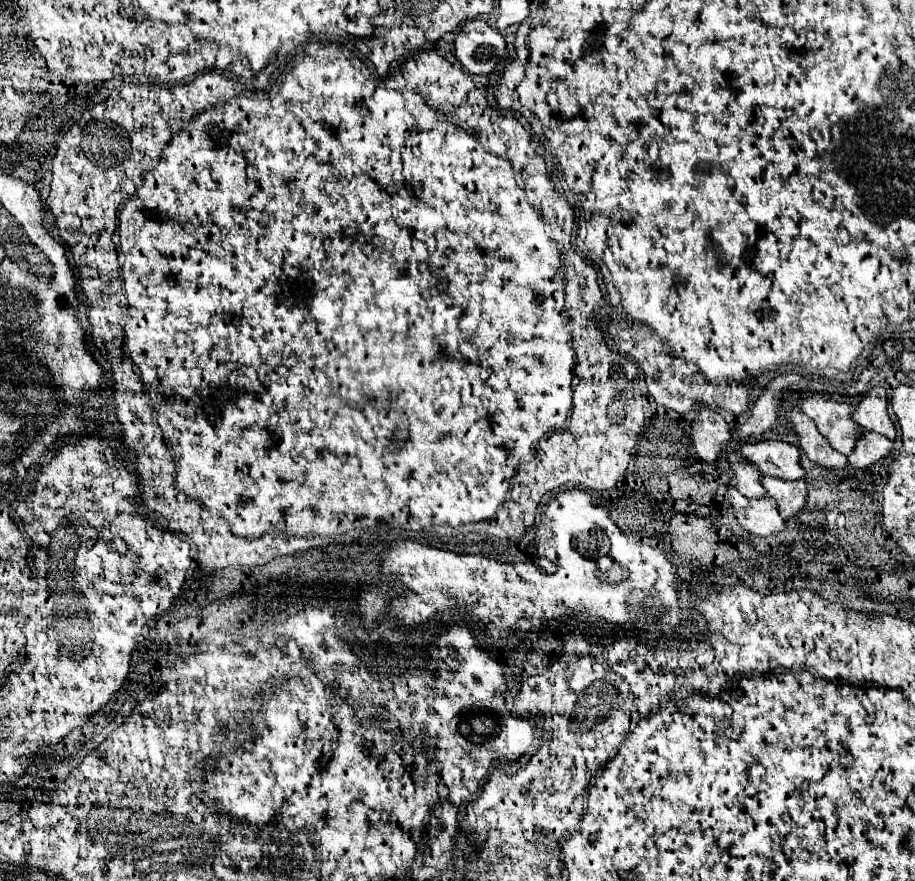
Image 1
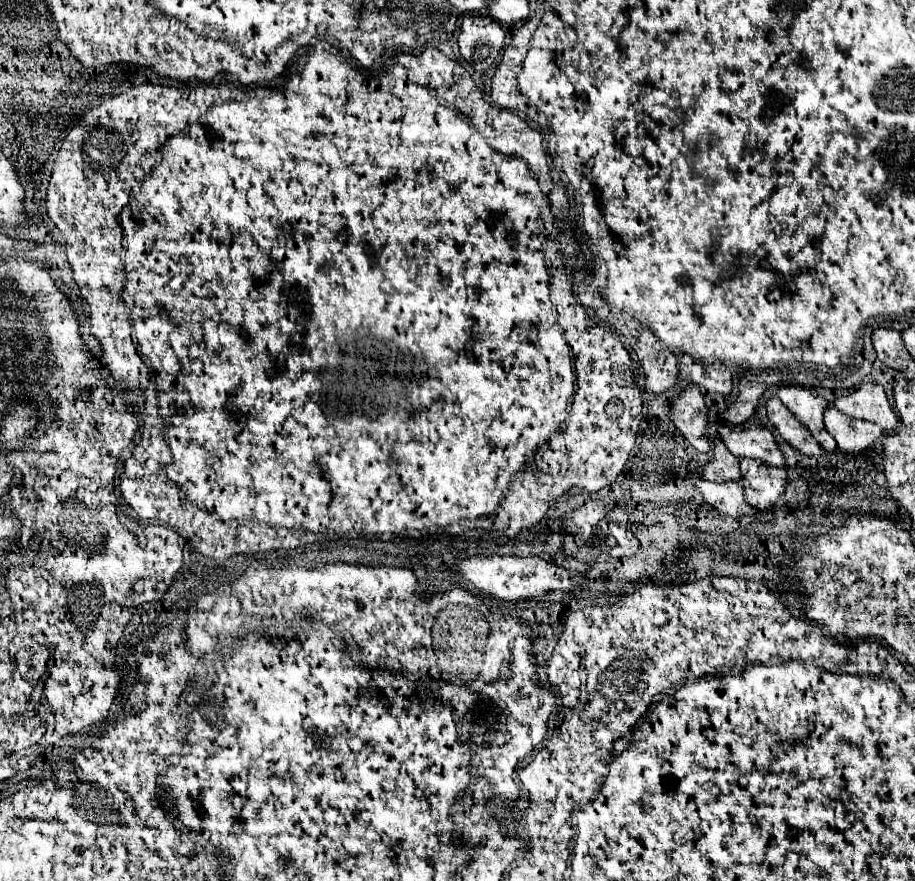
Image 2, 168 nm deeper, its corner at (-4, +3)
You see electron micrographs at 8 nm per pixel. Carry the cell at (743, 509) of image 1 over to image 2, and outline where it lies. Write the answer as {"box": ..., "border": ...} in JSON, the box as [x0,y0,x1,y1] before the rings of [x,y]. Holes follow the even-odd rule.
{"box":[694,478,758,516],"border":[[[700,478],[700,480],[696,480],[694,486],[702,492],[704,500],[722,514],[728,514],[728,516],[750,514],[752,516],[758,512],[756,508],[746,504],[740,482],[708,482],[708,480]]]}

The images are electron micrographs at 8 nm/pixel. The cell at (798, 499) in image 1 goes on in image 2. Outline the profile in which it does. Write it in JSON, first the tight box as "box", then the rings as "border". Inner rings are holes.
{"box":[740,458,786,510],"border":[[[752,458],[740,460],[740,482],[746,494],[746,502],[758,510],[768,510],[786,486],[786,470],[766,466],[766,462],[754,462]]]}

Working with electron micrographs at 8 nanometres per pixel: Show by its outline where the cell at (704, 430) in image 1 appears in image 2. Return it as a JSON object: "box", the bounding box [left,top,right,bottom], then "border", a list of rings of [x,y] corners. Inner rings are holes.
{"box":[670,386,712,452],"border":[[[688,386],[678,392],[678,396],[672,402],[670,420],[698,452],[710,452],[712,442],[706,432],[708,408],[696,386]]]}

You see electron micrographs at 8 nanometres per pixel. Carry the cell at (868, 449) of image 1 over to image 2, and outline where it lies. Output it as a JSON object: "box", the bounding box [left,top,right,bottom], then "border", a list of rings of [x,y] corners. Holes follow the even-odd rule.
{"box":[824,406,882,454],"border":[[[834,406],[826,408],[824,426],[826,426],[828,434],[836,440],[838,450],[842,454],[862,452],[882,436],[882,428],[878,424],[850,418],[850,416],[838,412]]]}

